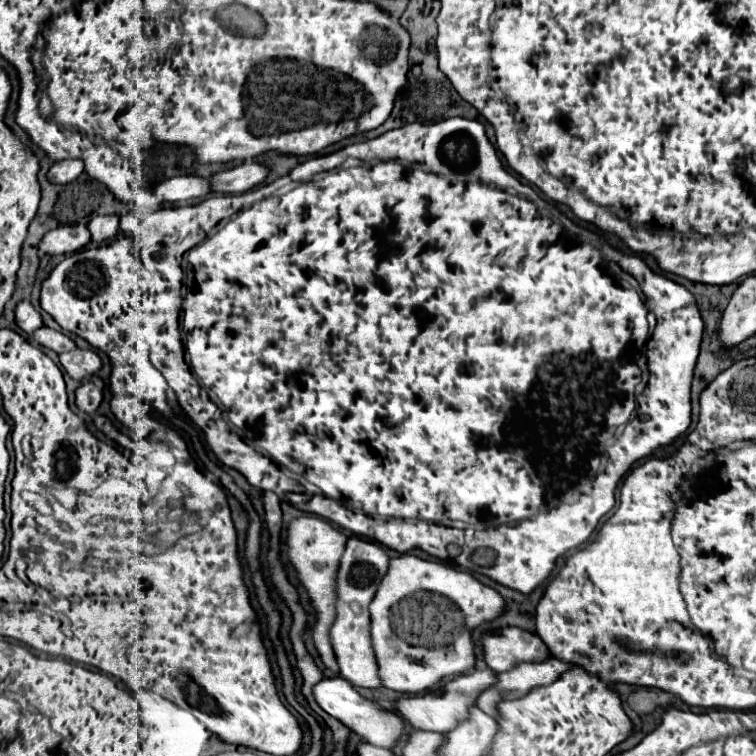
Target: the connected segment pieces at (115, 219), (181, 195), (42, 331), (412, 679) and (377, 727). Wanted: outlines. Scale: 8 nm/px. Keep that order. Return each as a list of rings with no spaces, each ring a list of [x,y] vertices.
[[[96,216],[88,224],[92,242],[104,242],[118,234],[120,230],[120,216]]]
[[[176,176],[160,182],[154,188],[154,194],[160,196],[164,202],[184,202],[190,198],[200,198],[210,194],[208,180],[202,176]]]
[[[48,326],[38,328],[32,336],[34,336],[34,340],[36,340],[38,344],[42,344],[42,346],[46,346],[46,348],[58,352],[58,354],[76,350],[76,344],[74,344],[72,338],[68,338],[66,334],[58,332],[58,330],[52,330],[52,328],[48,328]]]
[[[402,554],[390,560],[388,574],[382,578],[378,592],[370,604],[372,642],[380,664],[380,678],[386,688],[406,694],[424,694],[444,678],[460,676],[474,668],[472,630],[496,620],[506,612],[506,600],[490,586],[476,580],[470,572],[452,568],[438,560],[422,560],[414,554]]]
[[[324,678],[322,682],[318,682],[314,686],[314,698],[330,716],[338,718],[354,734],[360,734],[366,742],[370,742],[374,746],[392,750],[406,736],[406,724],[404,724],[404,720],[400,720],[400,716],[394,710],[388,710],[388,708],[380,706],[376,700],[364,698],[344,678]]]

